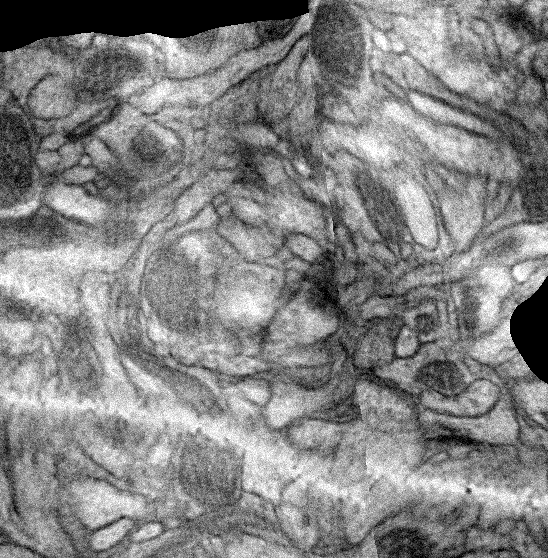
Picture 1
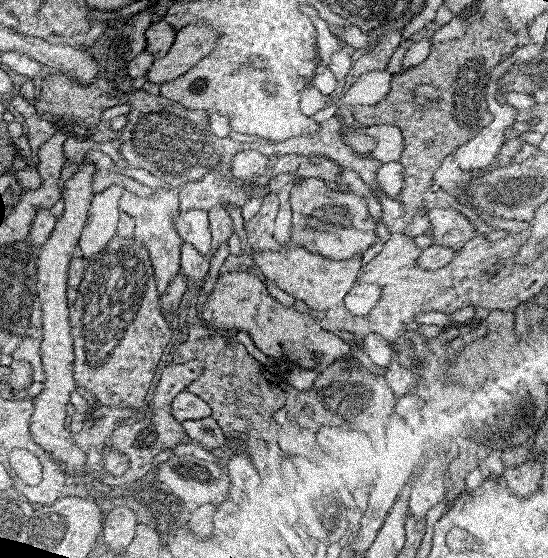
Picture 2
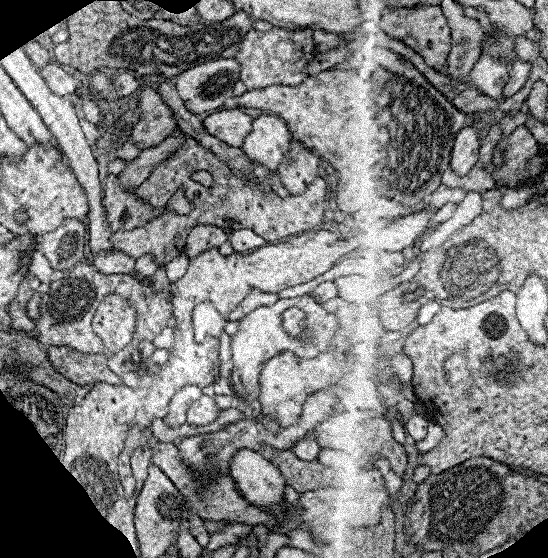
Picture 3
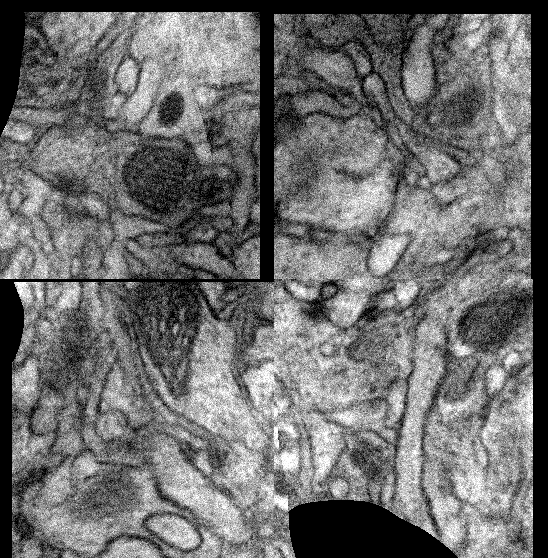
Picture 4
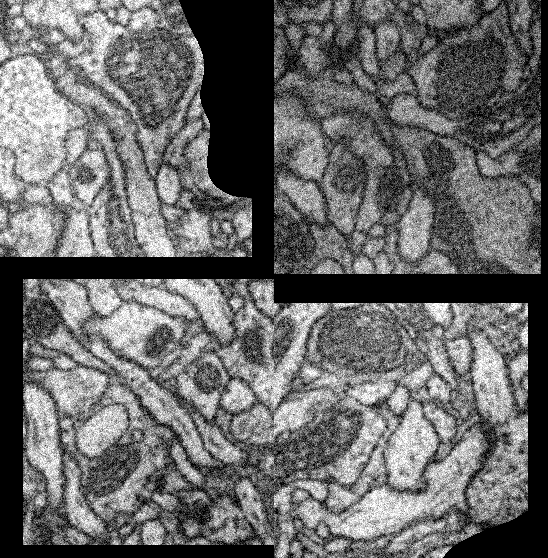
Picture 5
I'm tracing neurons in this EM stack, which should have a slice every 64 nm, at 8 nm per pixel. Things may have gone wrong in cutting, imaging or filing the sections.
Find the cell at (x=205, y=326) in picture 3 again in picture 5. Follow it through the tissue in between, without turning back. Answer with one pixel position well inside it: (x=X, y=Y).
(x=151, y=533)

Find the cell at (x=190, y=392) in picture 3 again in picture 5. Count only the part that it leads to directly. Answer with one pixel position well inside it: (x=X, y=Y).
(x=387, y=32)

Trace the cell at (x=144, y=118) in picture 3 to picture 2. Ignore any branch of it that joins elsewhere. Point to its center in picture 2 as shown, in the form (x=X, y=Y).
(x=245, y=499)

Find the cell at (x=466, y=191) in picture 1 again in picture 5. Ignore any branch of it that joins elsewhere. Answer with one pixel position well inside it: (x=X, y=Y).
(x=72, y=391)

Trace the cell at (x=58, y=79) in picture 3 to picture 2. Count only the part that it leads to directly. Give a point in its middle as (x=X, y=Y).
(x=291, y=539)

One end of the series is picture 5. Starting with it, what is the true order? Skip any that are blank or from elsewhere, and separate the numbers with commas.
5, 1, 2, 4, 3

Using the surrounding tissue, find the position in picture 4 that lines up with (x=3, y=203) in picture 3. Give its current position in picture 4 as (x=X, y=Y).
(x=507, y=468)

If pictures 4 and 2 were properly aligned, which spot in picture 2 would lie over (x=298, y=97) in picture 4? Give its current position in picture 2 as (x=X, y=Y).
(x=306, y=160)

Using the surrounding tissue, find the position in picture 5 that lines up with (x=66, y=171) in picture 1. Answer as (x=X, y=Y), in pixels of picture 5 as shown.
(x=391, y=241)

